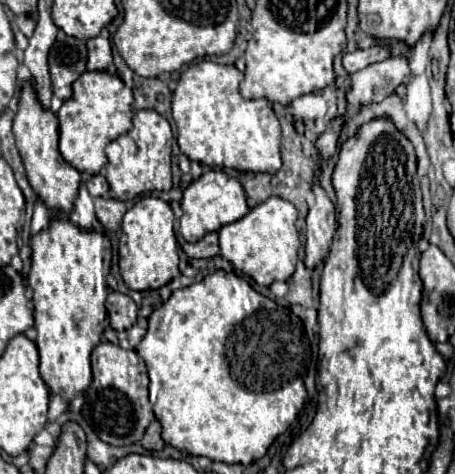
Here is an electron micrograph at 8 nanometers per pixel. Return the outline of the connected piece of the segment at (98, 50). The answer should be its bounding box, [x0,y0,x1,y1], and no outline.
[88,29,112,71]

